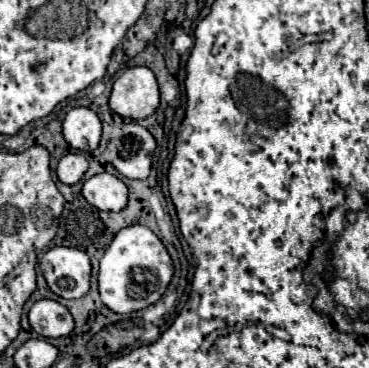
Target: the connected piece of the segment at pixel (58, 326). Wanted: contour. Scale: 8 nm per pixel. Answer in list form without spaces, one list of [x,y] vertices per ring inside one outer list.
[[[38,300],[28,312],[34,332],[46,338],[62,338],[74,330],[72,314],[56,300]]]

